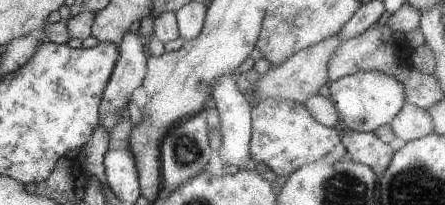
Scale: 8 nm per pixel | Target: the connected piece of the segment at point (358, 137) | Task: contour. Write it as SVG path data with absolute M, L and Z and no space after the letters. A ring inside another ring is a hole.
M342 129L342 135L349 160L370 166L381 176L392 165L393 148L374 132Z

